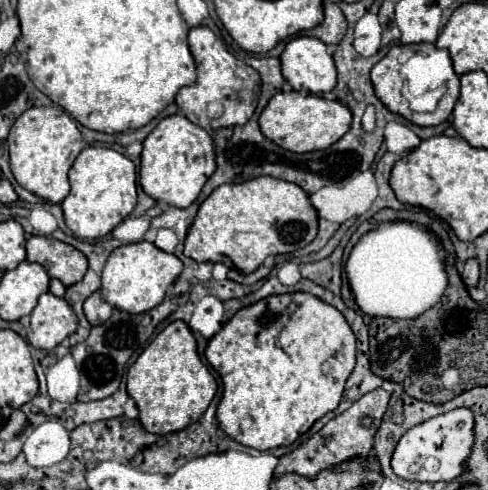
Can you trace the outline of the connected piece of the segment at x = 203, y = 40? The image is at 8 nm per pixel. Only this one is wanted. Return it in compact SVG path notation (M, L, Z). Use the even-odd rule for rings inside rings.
M196 26L188 32L190 52L198 66L198 80L192 86L184 86L178 90L176 104L180 112L194 124L202 126L204 130L216 130L224 126L242 126L252 118L256 110L256 102L260 98L260 74L236 60L228 50L226 44L208 28L208 26ZM218 102L222 106L222 112L216 118L208 116L208 104Z

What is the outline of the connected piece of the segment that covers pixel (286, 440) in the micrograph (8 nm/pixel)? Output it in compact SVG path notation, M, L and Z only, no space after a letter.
M306 292L274 294L238 310L232 320L208 340L206 360L220 374L224 384L216 412L220 428L244 446L270 450L290 446L308 432L318 418L338 408L344 384L356 364L356 336L346 318L320 298Z

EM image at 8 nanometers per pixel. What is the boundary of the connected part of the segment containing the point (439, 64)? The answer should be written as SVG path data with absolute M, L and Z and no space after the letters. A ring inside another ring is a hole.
M402 44L402 46L394 46L372 68L370 76L372 76L372 82L374 82L376 96L382 100L382 104L390 112L398 112L406 120L410 120L410 122L414 122L418 126L438 126L438 124L446 122L448 116L454 110L456 100L460 98L460 82L458 82L460 76L452 68L452 58L450 58L450 54L446 50L440 50L434 44ZM420 112L424 112L424 114L420 114Z

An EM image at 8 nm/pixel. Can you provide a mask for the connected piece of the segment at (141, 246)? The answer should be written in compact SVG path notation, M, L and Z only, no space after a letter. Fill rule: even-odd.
M142 240L134 244L124 244L116 248L108 258L102 272L100 292L110 306L124 310L128 314L142 314L152 310L164 300L166 290L178 278L180 272L182 272L182 262L174 254L156 248L152 242Z

